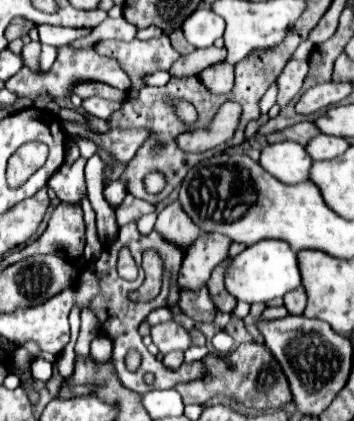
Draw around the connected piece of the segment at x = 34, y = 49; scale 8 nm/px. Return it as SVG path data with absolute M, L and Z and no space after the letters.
M28 42L22 48L22 56L24 56L24 66L38 70L38 54L40 54L40 42Z

